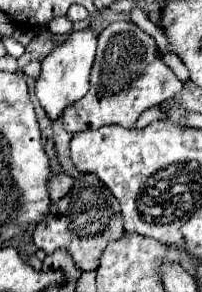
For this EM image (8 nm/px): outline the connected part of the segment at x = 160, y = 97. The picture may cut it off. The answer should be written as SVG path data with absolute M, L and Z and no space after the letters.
M117 21L111 23L103 29L103 33L99 35L99 45L97 45L97 55L95 55L95 63L91 69L91 87L87 91L85 97L81 97L81 101L77 101L75 105L69 105L63 111L63 125L69 133L77 133L77 131L91 131L91 129L99 129L101 125L121 125L121 127L133 127L135 121L139 119L139 115L153 107L153 105L161 105L163 101L175 99L181 95L183 91L183 81L177 79L177 75L159 59L157 55L157 43L155 39L141 31L135 23L131 21Z

